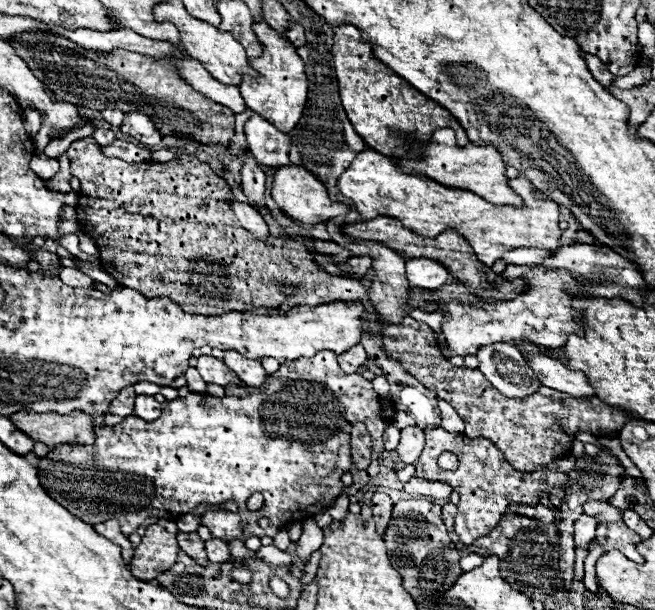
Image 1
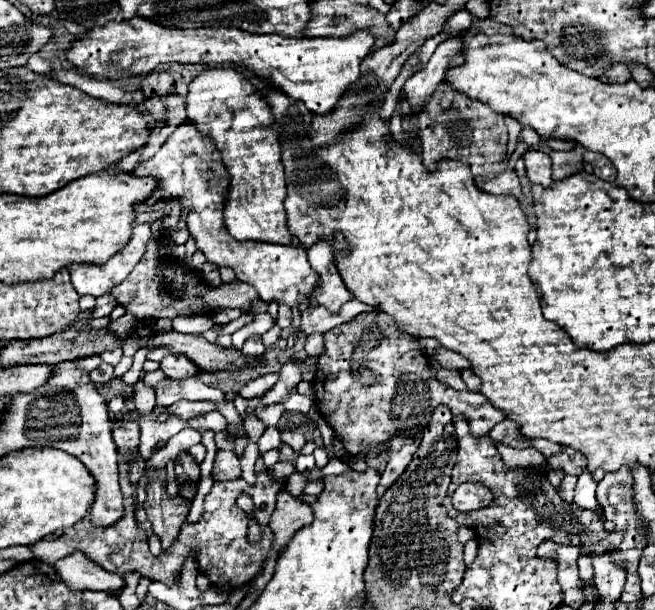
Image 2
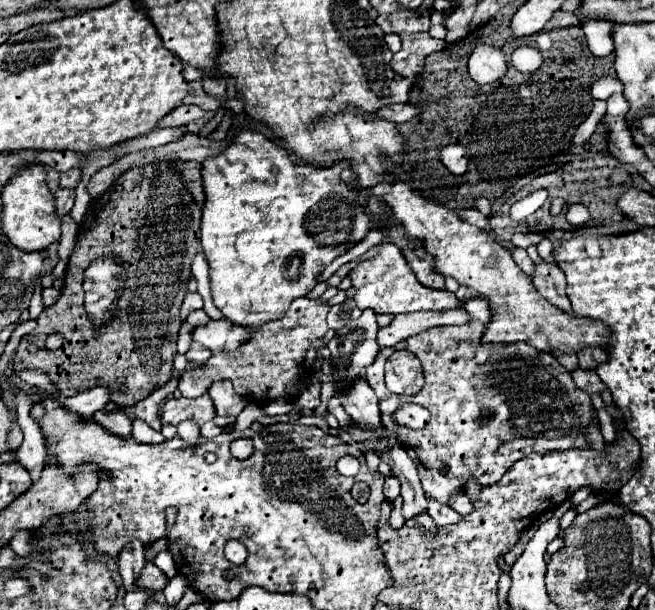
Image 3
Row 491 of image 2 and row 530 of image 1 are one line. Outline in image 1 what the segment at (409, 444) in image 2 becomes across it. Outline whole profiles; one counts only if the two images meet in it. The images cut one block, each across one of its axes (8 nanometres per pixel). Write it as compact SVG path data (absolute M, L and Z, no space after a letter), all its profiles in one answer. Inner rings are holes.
M376 492L376 494L372 496L374 522L376 522L376 528L378 528L378 534L380 534L380 536L384 536L384 532L386 532L388 520L390 520L390 516L392 516L392 508L394 508L394 502L390 500L388 494Z

